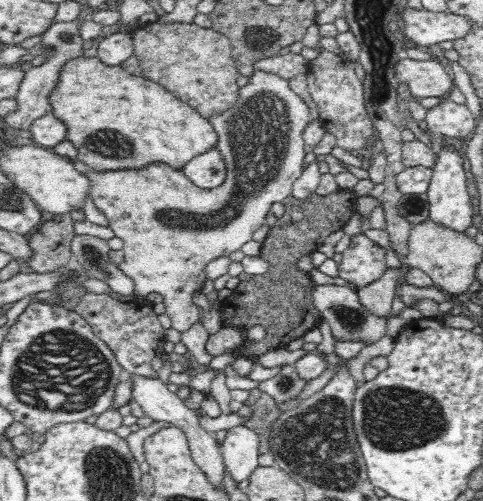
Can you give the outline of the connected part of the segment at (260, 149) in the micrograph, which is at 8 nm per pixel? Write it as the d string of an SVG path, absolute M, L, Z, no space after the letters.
M254 71L249 82L239 88L239 95L237 101L224 112L212 115L208 120L212 123L216 134L218 135L218 142L216 143L219 152L223 154L225 166L227 166L227 173L225 181L219 187L213 189L203 189L193 184L182 170L173 168L165 163L157 162L147 164L145 167L135 169L109 170L97 171L90 169L86 176L91 182L90 197L93 199L95 206L105 214L109 221L109 228L115 232L115 236L123 240L122 247L124 253L124 261L118 266L119 269L128 275L134 283L134 295L143 295L147 297L149 293L160 293L164 297L164 314L168 317L168 323L173 329L177 331L185 331L189 329L194 323L201 321L201 308L193 303L193 293L199 292L202 283L206 280L205 266L217 257L228 256L233 251L241 249L247 241L251 241L253 233L265 224L265 217L271 211L271 205L275 202L283 202L286 197L291 196L291 187L295 180L303 173L304 157L306 155L305 142L302 136L303 130L307 124L313 119L310 116L310 109L308 105L292 90L289 82L282 79L273 73L266 73L265 71Z

